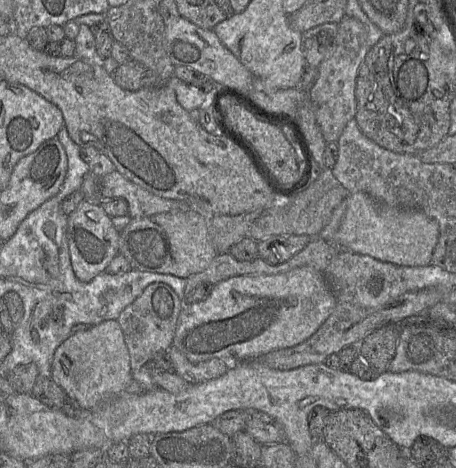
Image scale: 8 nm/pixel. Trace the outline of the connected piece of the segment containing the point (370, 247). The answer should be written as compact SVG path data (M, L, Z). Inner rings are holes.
M363 192L349 194L348 205L334 244L341 250L368 255L396 266L427 266L440 236L438 223L417 210L404 210L379 203Z

